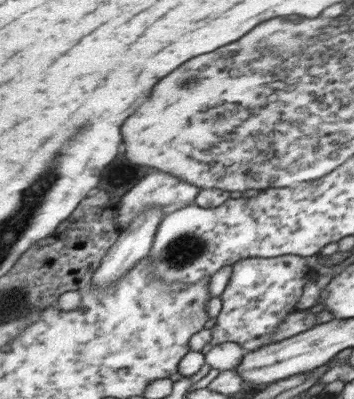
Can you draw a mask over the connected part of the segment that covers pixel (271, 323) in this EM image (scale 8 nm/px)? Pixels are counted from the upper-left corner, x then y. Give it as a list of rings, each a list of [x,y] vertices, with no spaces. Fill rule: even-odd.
[[[251,257],[232,265],[232,273],[225,290],[219,297],[222,310],[216,317],[217,324],[210,330],[210,348],[225,342],[235,342],[249,352],[272,343],[271,336],[289,314],[295,312],[295,304],[301,299],[303,288],[316,272],[307,265],[305,257]]]

